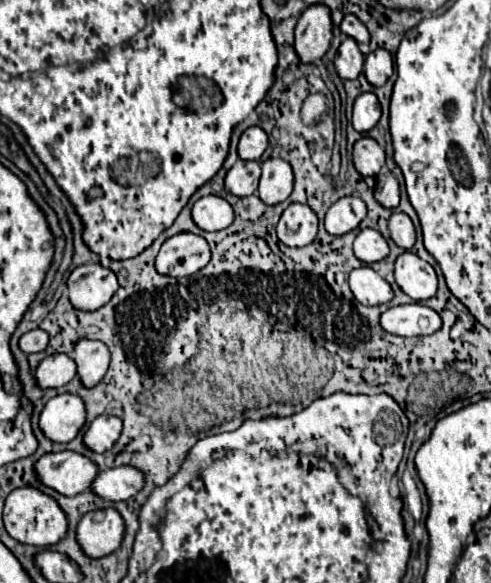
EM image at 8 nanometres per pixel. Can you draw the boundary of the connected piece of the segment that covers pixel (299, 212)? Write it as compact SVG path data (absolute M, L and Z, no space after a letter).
M292 203L278 221L278 239L288 247L310 245L318 231L318 217L308 205Z

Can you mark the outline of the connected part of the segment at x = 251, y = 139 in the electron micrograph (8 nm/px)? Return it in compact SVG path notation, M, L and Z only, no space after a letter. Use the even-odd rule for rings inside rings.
M248 127L238 141L238 157L244 161L258 161L268 147L268 135L260 127Z

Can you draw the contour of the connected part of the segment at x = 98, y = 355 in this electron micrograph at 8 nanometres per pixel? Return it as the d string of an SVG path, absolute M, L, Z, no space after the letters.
M82 339L76 343L74 361L78 365L78 375L82 377L84 385L96 385L110 363L110 351L102 341Z

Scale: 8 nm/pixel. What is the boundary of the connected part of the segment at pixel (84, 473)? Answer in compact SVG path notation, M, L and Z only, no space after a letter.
M60 451L40 457L36 473L44 485L72 497L92 487L92 481L98 475L98 465L76 451Z

